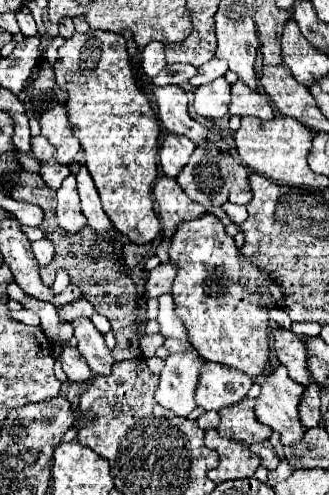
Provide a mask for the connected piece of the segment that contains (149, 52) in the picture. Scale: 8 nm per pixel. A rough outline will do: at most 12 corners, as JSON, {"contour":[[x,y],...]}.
{"contour":[[150,42],[142,50],[142,68],[154,78],[166,66],[164,46]]}

